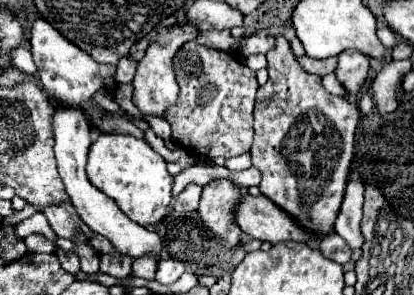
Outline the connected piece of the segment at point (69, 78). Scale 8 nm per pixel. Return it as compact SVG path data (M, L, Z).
M38 17L34 21L30 43L40 83L48 89L48 93L52 93L52 97L60 97L64 105L82 105L84 101L90 101L92 95L104 85L106 77L112 77L116 71L114 65L96 63L88 53L70 43L62 33L56 33L56 29L48 25L44 17Z

